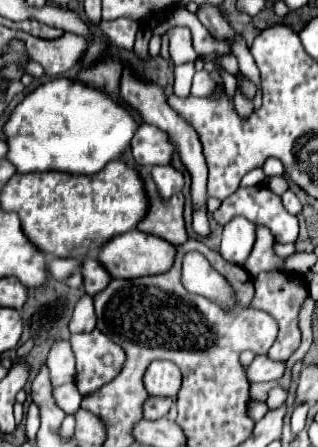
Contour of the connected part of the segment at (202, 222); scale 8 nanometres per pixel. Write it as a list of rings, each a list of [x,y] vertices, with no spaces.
[[[198,210],[198,212],[194,212],[192,228],[194,228],[194,232],[196,232],[198,236],[202,236],[202,238],[210,236],[212,230],[210,230],[210,224],[208,224],[208,218],[206,218],[206,210]]]

